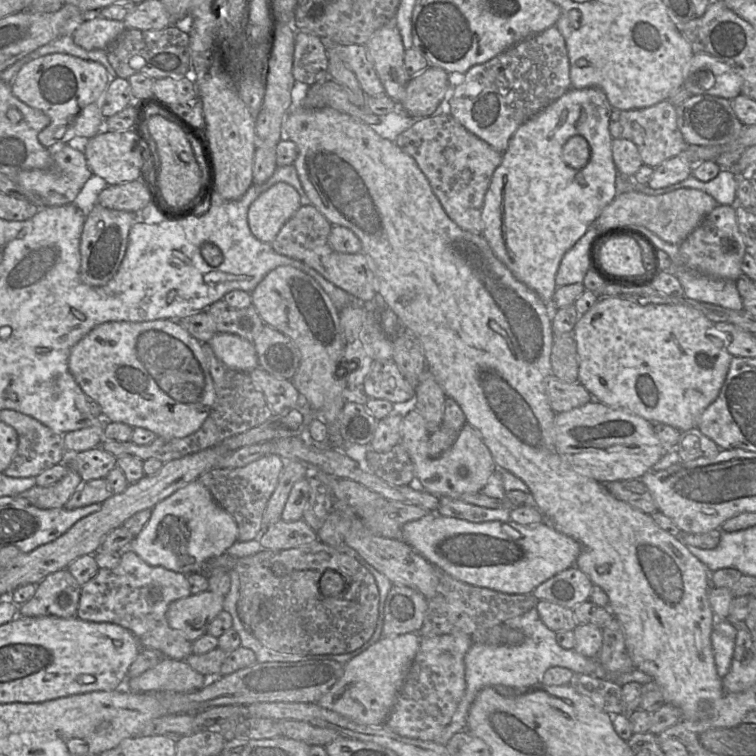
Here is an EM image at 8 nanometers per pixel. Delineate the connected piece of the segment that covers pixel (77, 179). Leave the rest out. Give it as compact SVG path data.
M67 144L52 155L52 158L53 166L49 169L23 170L12 177L26 191L36 194L41 199L43 206L71 204L93 173L87 164L84 152Z

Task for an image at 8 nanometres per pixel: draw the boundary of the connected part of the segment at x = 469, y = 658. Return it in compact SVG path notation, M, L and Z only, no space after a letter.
M536 606L525 614L509 619L503 624L521 631L524 634L523 642L518 645L473 643L464 658L465 694L451 722L434 742L446 745L454 734L466 729L471 704L476 695L485 687L502 685L512 688L530 688L541 683L545 671L551 667L567 668L576 676L599 672L599 663L595 658L582 656L574 649L564 649L557 643L556 633L542 622Z

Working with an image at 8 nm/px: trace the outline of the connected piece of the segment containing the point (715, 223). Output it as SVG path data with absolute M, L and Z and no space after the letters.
M717 205L679 244L679 264L706 275L736 281L748 248L738 229L735 206Z

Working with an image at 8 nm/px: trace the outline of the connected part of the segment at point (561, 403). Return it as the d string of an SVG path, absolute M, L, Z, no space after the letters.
M550 375L546 383L549 404L555 413L569 411L592 401L591 393L579 383L566 383Z

